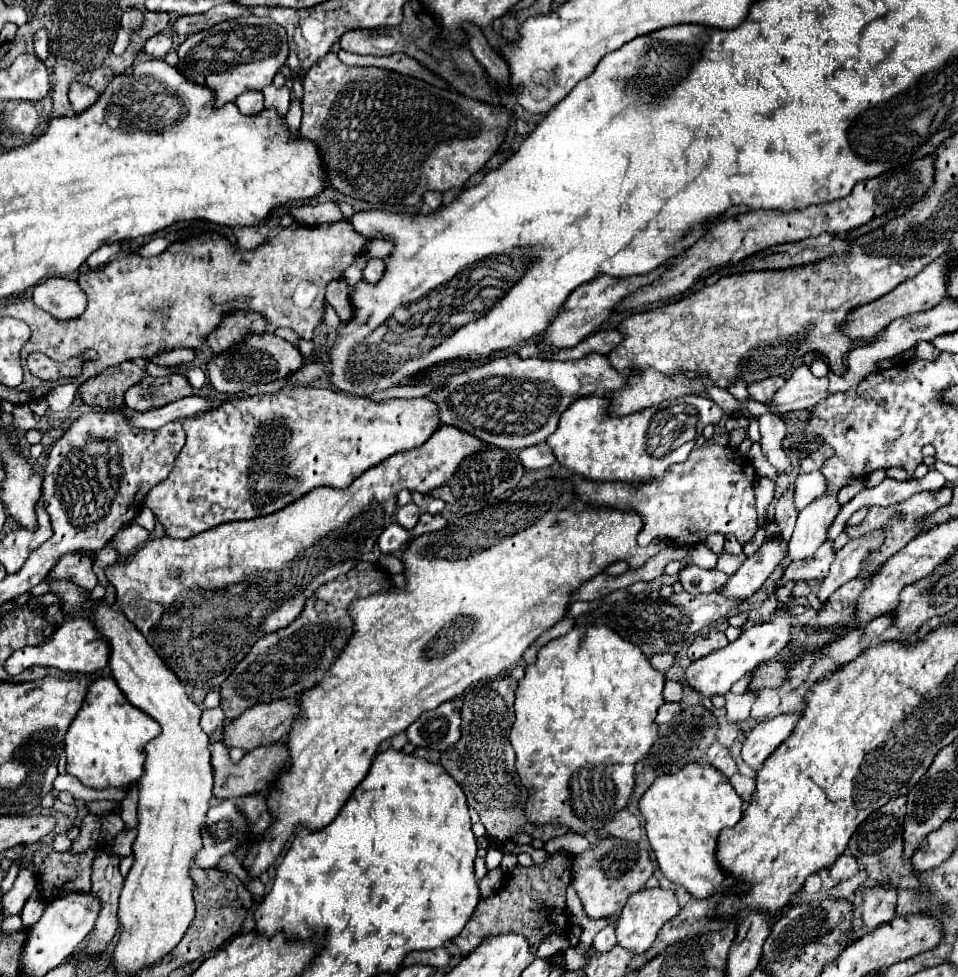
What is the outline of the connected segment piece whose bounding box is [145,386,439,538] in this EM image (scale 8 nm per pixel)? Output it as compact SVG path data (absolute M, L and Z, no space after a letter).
M311 386L233 398L207 414L199 414L183 422L187 442L179 452L169 478L159 482L147 494L145 506L159 518L167 536L191 538L231 520L251 520L273 514L323 484L347 488L359 474L385 458L421 446L429 434L437 430L437 426L439 414L427 398L371 402L367 398L353 398L331 388Z

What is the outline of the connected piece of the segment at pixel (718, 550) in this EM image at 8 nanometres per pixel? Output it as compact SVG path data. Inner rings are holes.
M720 533L710 534L706 540L706 545L713 550L718 556L723 552L724 536Z

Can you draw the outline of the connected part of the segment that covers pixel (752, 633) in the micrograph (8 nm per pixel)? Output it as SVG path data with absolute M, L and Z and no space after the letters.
M787 604L777 606L767 622L761 622L761 624L755 624L755 626L743 630L735 642L729 642L725 648L719 648L707 656L695 660L685 672L685 682L705 696L725 694L745 672L751 672L759 664L781 654L781 650L789 644L793 620L795 620L795 614L789 610Z

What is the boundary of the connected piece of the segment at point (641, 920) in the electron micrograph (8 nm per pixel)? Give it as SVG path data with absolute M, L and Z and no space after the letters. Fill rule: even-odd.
M643 888L635 894L631 894L631 898L627 900L623 912L621 912L621 920L617 924L617 944L629 950L635 950L637 954L647 952L655 940L659 930L679 914L679 904L675 898L673 890L663 890L663 888Z

